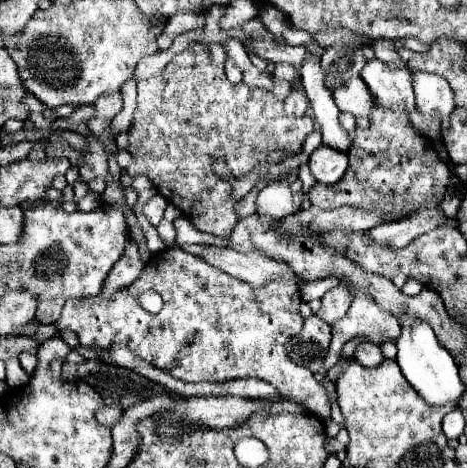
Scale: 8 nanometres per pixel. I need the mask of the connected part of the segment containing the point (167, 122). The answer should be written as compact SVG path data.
M191 43L185 51L175 55L163 71L137 83L137 109L129 127L127 149L135 163L129 167L129 175L149 177L159 193L173 205L181 207L183 215L189 217L199 231L227 237L239 219L233 209L237 201L231 197L231 183L213 173L213 163L225 161L233 177L243 177L259 163L279 163L281 155L275 155L275 151L291 155L299 153L305 137L313 131L313 119L302 116L287 109L285 102L283 105L283 101L279 101L271 91L253 89L245 83L229 83L223 67L211 61L209 47Z

